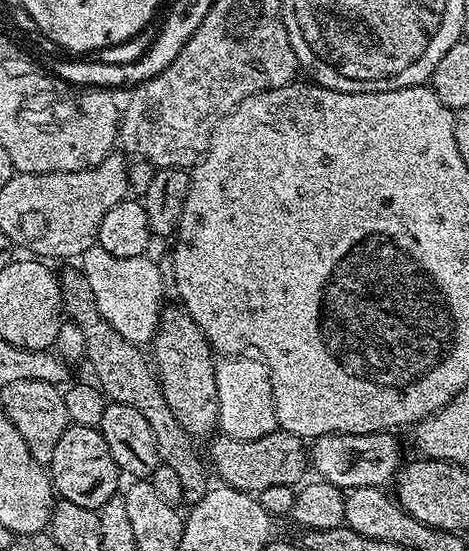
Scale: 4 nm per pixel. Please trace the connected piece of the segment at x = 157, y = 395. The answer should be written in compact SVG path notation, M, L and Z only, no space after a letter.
M79 266L65 267L68 268L64 272L61 270L58 275L62 311L71 323L82 329L82 337L86 337L84 359L96 374L95 382L109 400L138 409L138 413L142 413L142 417L150 421L150 430L154 432L154 445L158 445L160 462L178 476L184 503L191 505L202 501L204 494L210 490L205 460L202 455L200 460L200 455L196 452L197 442L194 437L186 433L186 429L182 429L178 417L174 417L174 412L166 405L164 389L150 366L149 356L145 352L144 356L140 352L143 350L137 344L126 341L126 337L122 337L122 333L114 329L114 325L105 321L94 301L94 293L90 293L90 281L86 281Z

